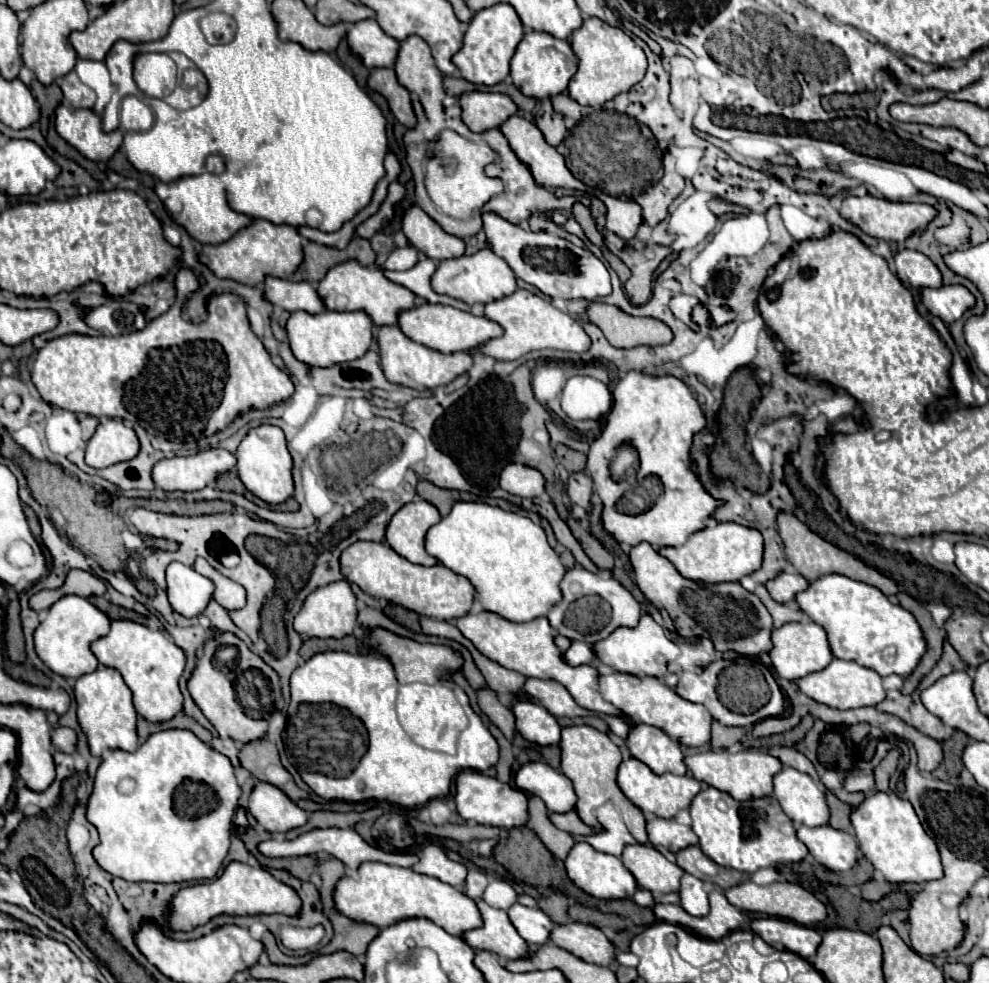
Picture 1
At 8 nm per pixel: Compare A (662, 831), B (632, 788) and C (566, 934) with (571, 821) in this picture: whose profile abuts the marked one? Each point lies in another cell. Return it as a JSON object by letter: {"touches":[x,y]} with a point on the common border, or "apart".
{"A":"apart","B":"apart","C":"apart"}

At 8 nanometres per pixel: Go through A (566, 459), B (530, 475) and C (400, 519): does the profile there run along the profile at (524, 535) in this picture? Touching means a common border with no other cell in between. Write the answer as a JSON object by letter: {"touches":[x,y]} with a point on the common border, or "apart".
{"A":"apart","B":"apart","C":{"touches":[424,541]}}

